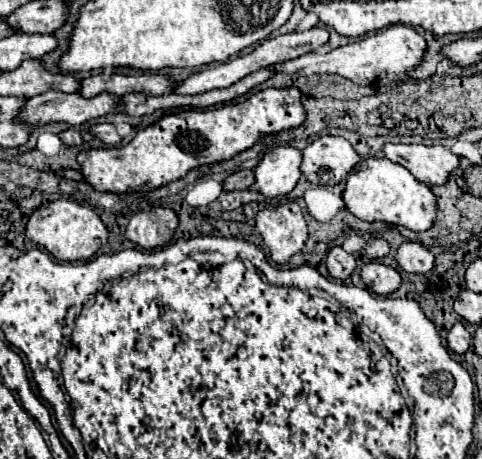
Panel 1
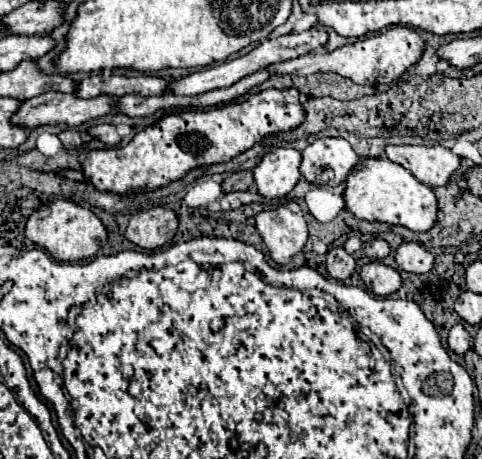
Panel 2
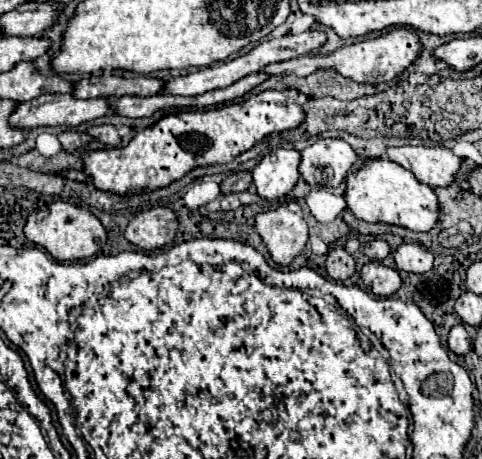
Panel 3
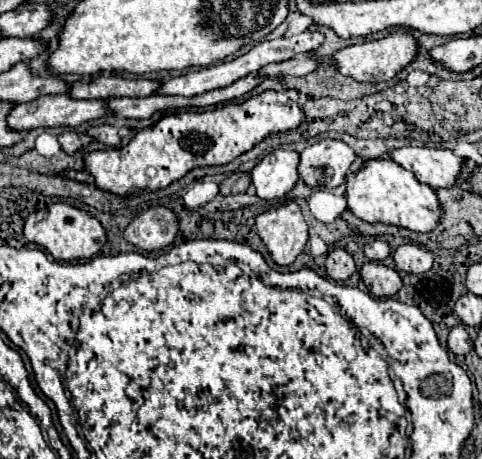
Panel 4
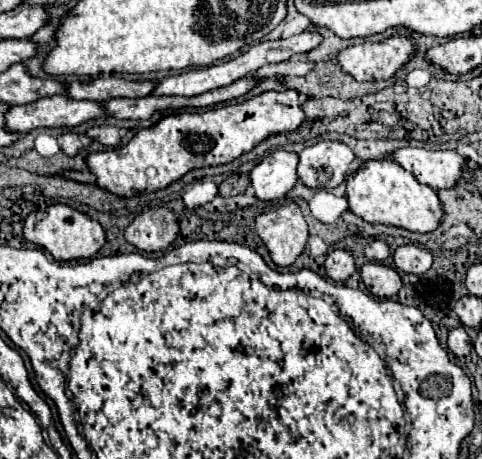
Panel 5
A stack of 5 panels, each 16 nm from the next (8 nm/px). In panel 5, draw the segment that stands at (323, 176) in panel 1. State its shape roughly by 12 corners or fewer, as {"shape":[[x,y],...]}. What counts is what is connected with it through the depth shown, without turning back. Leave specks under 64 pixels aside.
{"shape":[[322,140],[298,156],[312,190],[342,184],[354,160],[346,144]]}

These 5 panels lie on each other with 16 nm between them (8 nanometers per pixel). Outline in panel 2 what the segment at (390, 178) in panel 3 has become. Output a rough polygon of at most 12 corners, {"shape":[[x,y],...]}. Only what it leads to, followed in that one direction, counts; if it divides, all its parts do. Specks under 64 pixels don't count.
{"shape":[[366,158],[346,178],[360,220],[426,232],[434,190],[388,158]]}

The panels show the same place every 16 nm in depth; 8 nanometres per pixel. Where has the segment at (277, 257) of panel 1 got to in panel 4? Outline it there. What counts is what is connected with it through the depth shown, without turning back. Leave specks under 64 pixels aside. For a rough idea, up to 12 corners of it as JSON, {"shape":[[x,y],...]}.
{"shape":[[296,202],[256,216],[256,234],[278,266],[308,242]]}

